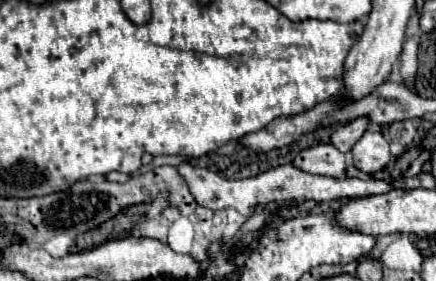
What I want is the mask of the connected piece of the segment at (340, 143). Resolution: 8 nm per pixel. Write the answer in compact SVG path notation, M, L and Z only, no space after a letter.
M357 118L357 120L351 120L351 122L345 124L345 126L339 126L339 128L331 134L333 146L335 146L337 150L341 150L341 152L349 152L349 150L355 146L355 142L365 134L367 126L369 126L369 120L367 120L367 118Z

